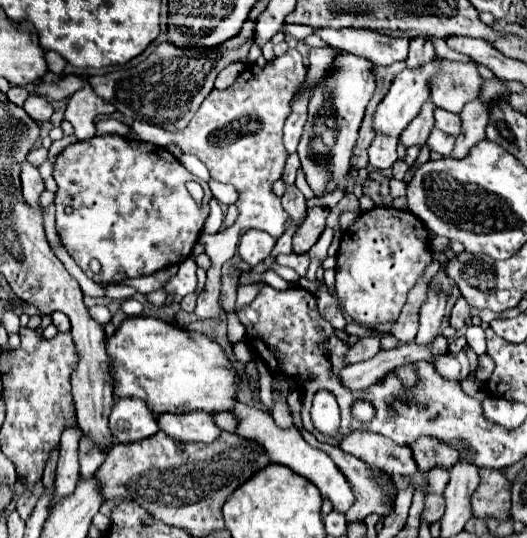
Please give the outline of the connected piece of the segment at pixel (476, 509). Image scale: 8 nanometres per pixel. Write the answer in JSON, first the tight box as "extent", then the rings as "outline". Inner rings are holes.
{"extent":[472,468,510,518],"outline":[[[480,468],[480,484],[472,494],[472,514],[476,518],[510,518],[510,486],[500,470]]]}

